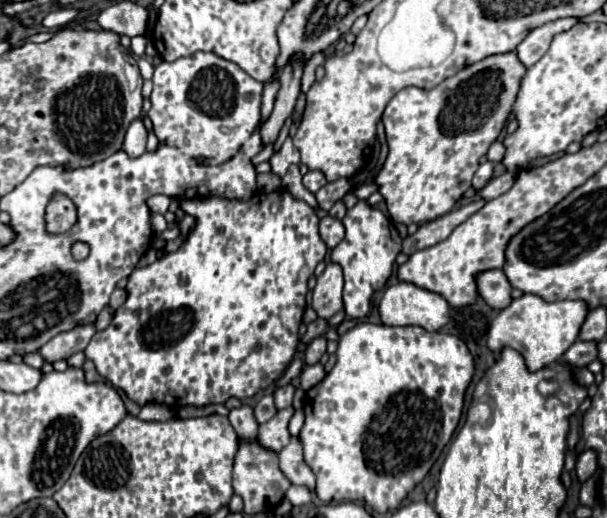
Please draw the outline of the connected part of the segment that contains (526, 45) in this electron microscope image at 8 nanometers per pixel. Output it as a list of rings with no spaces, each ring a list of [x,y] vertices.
[[[565,17],[565,19],[557,19],[557,21],[551,21],[551,23],[545,23],[545,25],[541,25],[541,27],[533,29],[533,31],[517,45],[517,49],[515,49],[519,61],[521,61],[525,67],[535,65],[535,63],[545,55],[545,51],[549,49],[551,39],[553,39],[557,33],[571,29],[575,23],[577,23],[577,19]]]

